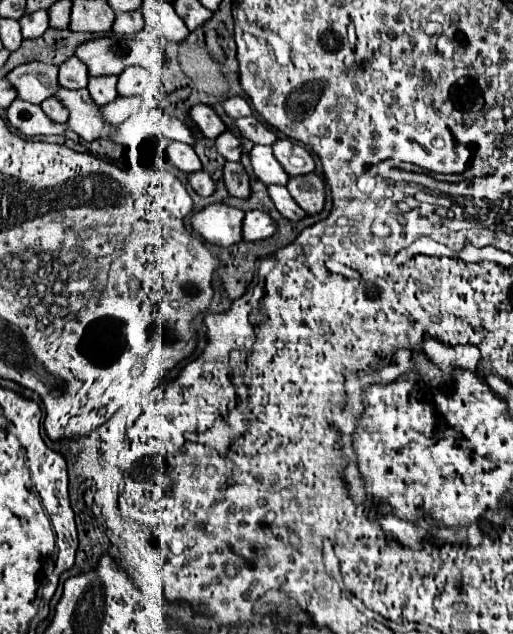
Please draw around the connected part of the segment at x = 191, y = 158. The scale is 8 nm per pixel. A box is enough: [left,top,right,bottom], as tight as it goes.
[163,140,203,174]

